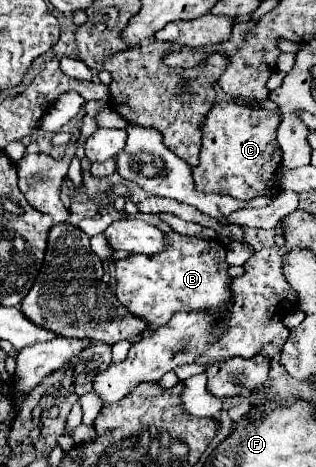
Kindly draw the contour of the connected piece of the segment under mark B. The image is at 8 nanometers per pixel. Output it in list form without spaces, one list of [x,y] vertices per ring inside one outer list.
[[[175,231],[167,233],[169,247],[155,255],[131,255],[127,259],[117,261],[117,297],[119,301],[137,317],[143,317],[151,329],[165,325],[179,311],[223,311],[231,305],[231,289],[225,263],[225,245],[217,239],[197,239],[185,237]]]

